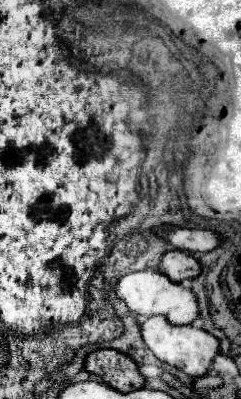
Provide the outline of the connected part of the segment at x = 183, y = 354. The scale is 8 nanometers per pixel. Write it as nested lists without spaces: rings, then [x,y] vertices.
[[[151,316],[149,320],[145,320],[141,324],[141,334],[143,334],[147,348],[161,362],[171,364],[193,378],[205,376],[213,358],[219,354],[219,340],[213,334],[209,334],[203,328],[195,328],[195,326],[175,326],[165,316]]]

